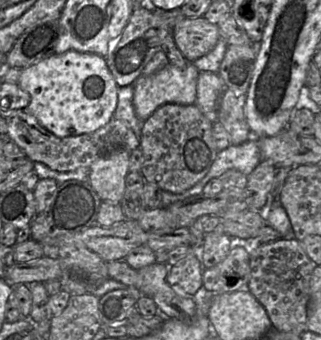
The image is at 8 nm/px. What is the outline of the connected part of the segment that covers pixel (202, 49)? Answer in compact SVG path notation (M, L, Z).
M204 16L182 19L173 32L178 48L189 62L209 53L220 38L217 24L210 23Z

